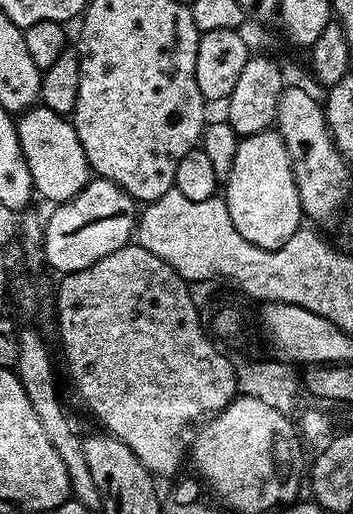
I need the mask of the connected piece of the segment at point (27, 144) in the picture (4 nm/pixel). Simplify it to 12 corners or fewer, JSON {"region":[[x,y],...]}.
{"region":[[36,106],[18,117],[40,197],[68,200],[93,179],[67,116]]}

